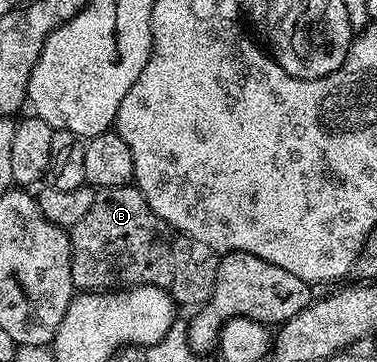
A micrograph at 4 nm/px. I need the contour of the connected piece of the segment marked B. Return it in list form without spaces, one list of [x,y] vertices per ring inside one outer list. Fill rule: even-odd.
[[[135,186],[102,188],[96,192],[90,210],[70,230],[72,237],[72,287],[76,290],[112,290],[117,286],[158,286],[168,288],[174,278],[173,233],[168,223],[146,202]]]

